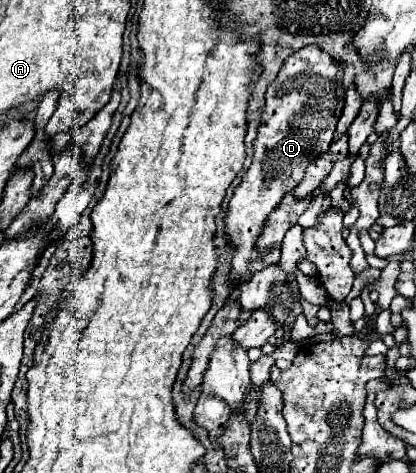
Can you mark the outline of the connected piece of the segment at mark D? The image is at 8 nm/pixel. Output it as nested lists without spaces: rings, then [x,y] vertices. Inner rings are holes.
[[[305,46],[287,58],[281,74],[267,88],[267,106],[261,116],[259,134],[253,142],[253,162],[243,174],[241,184],[235,188],[225,216],[225,232],[229,236],[227,250],[231,254],[229,284],[239,290],[249,280],[249,264],[257,256],[255,242],[261,236],[265,220],[279,206],[283,196],[297,188],[309,164],[313,164],[325,150],[335,134],[345,96],[341,88],[341,70],[335,60],[319,46]]]

